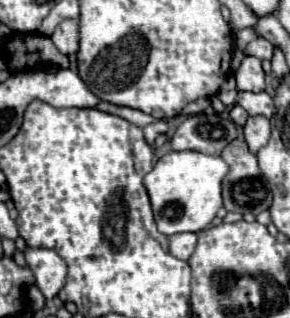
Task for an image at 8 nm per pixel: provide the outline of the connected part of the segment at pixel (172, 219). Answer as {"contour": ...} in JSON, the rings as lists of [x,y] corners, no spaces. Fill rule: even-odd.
{"contour":[[[170,151],[156,161],[152,171],[144,177],[144,187],[154,203],[154,219],[158,231],[164,235],[176,235],[184,231],[202,231],[216,217],[222,207],[222,177],[228,173],[228,165],[220,157],[196,153],[196,151]]]}

